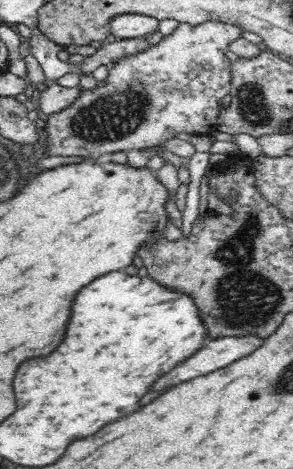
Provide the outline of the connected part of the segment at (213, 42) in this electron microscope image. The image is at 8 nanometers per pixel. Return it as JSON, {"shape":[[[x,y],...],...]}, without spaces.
{"shape":[[[207,20],[197,26],[179,23],[177,28],[143,52],[122,58],[108,72],[105,82],[96,88],[81,89],[79,98],[65,110],[49,115],[45,122],[47,154],[62,157],[83,157],[100,160],[131,149],[147,149],[160,145],[179,132],[209,134],[217,128],[222,112],[222,98],[230,94],[232,69],[225,52],[228,44],[241,37],[245,30],[231,22]]]}

